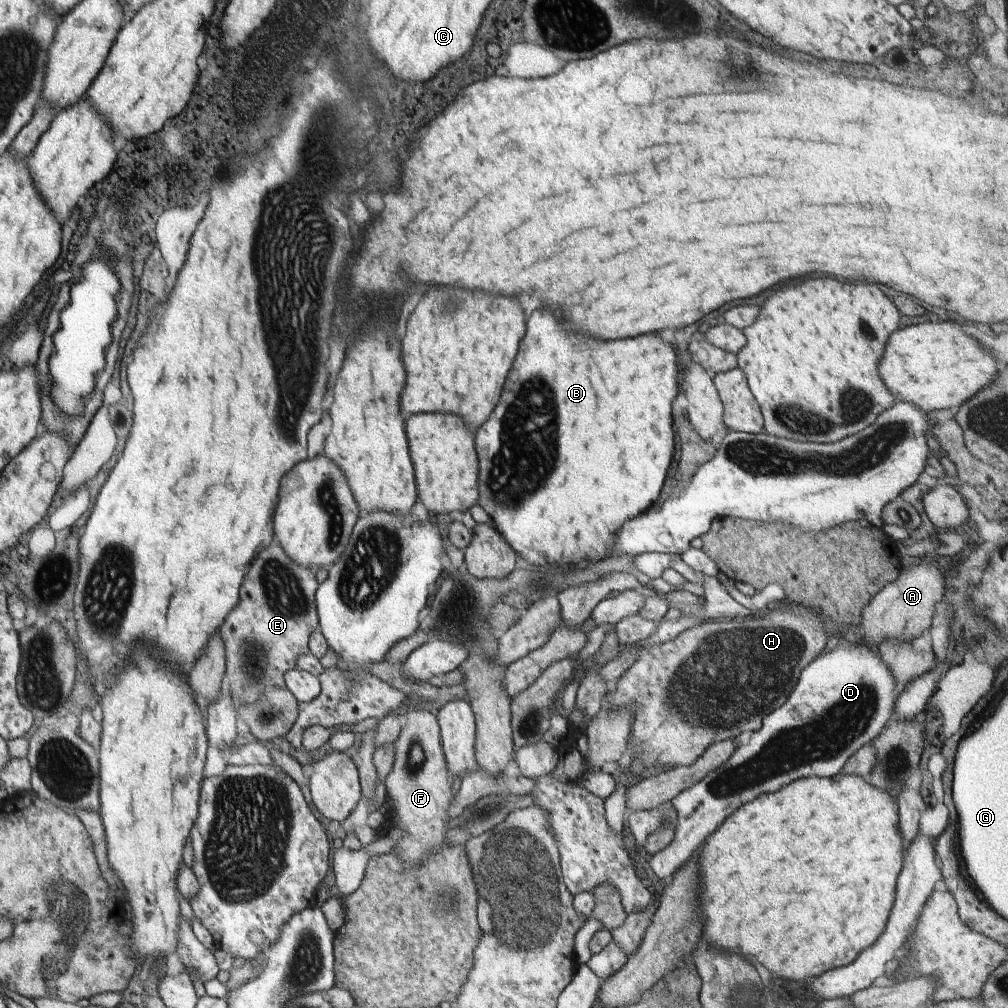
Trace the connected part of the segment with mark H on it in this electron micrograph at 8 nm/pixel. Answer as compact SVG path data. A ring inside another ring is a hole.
M781 602L769 608L764 616L755 617L750 615L749 617L704 621L700 626L694 626L689 630L684 630L680 636L674 640L664 642L664 644L660 646L652 645L648 646L648 648L640 648L640 650L638 650L638 660L628 665L629 667L626 669L626 672L621 675L618 684L616 684L616 690L614 690L612 694L608 693L605 695L610 710L620 710L620 708L632 708L632 710L634 710L634 720L632 720L632 730L630 730L629 737L629 742L632 743L632 750L634 750L633 775L640 774L645 766L691 766L702 754L705 754L706 750L712 744L718 744L718 742L728 739L733 740L739 736L744 729L750 731L759 730L763 723L762 719L786 703L789 694L792 693L792 690L796 687L800 679L802 670L823 653L828 641L823 624L824 620L818 615L818 607L815 607L813 610L808 610L808 608L801 603L790 604L789 602Z

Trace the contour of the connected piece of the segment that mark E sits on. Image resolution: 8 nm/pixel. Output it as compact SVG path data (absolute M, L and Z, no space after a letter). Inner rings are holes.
M275 537L251 563L239 589L238 604L219 627L226 650L225 691L230 692L236 709L240 704L254 704L268 688L285 688L286 672L297 669L298 656L308 654L308 640L312 632L319 629L315 602L318 586L315 570L300 566L288 558Z

